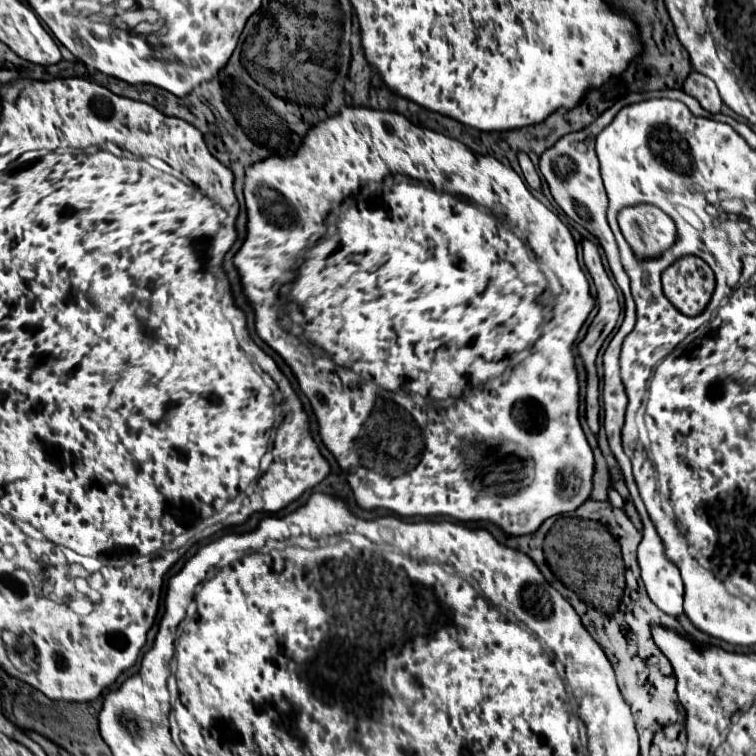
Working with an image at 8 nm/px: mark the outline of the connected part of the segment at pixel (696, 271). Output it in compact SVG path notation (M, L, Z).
M681 257L661 276L664 295L687 317L703 313L715 289L711 267L699 257Z

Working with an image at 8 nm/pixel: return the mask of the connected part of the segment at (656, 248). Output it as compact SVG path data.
M639 203L619 213L619 227L639 259L659 257L677 239L673 219L655 205Z

